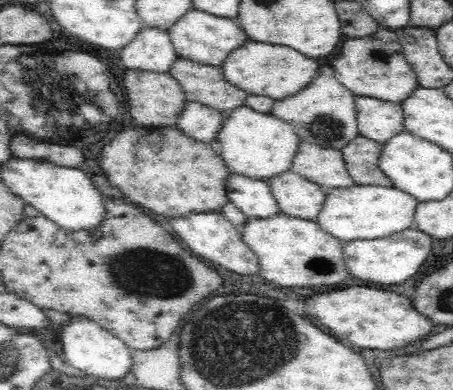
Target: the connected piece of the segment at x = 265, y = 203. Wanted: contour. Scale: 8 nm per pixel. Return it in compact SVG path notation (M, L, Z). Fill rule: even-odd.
M231 172L226 176L224 186L229 202L235 204L238 210L247 217L266 218L279 213L278 205L276 205L274 197L270 194L270 187L268 187L266 180L251 179L247 176Z

